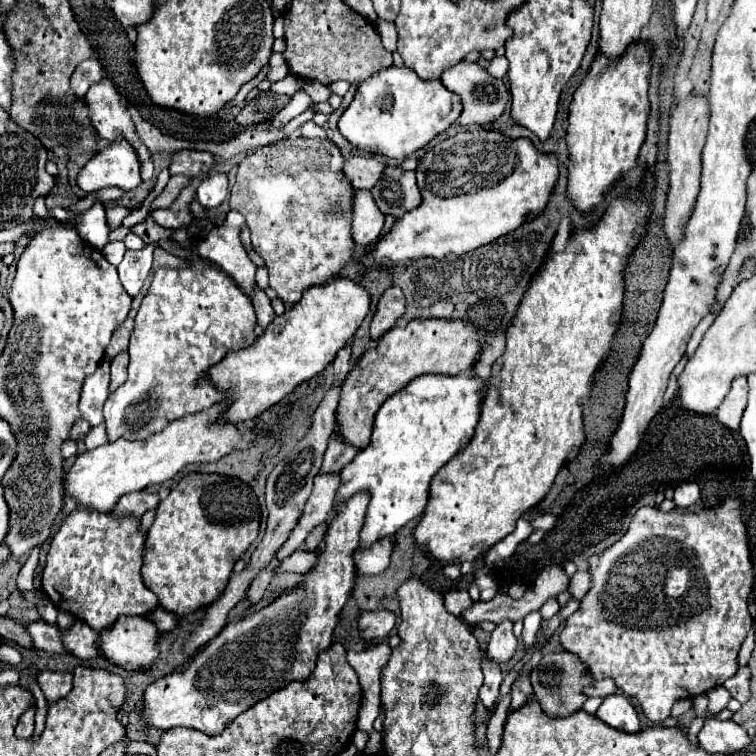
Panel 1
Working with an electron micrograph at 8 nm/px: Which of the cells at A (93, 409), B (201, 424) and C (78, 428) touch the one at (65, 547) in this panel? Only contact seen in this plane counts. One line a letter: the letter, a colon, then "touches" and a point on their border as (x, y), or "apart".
A: apart
B: touches (93, 510)
C: apart

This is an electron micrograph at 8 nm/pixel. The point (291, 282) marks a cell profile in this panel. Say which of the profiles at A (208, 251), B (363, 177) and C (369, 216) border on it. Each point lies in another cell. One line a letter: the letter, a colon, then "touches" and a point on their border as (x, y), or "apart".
A: touches (240, 213)
B: touches (344, 175)
C: touches (350, 218)

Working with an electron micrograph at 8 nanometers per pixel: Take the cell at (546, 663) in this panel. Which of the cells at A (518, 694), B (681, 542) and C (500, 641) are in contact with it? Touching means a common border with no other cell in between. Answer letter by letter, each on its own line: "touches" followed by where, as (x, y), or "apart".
A: touches (531, 686)
B: touches (581, 660)
C: apart

